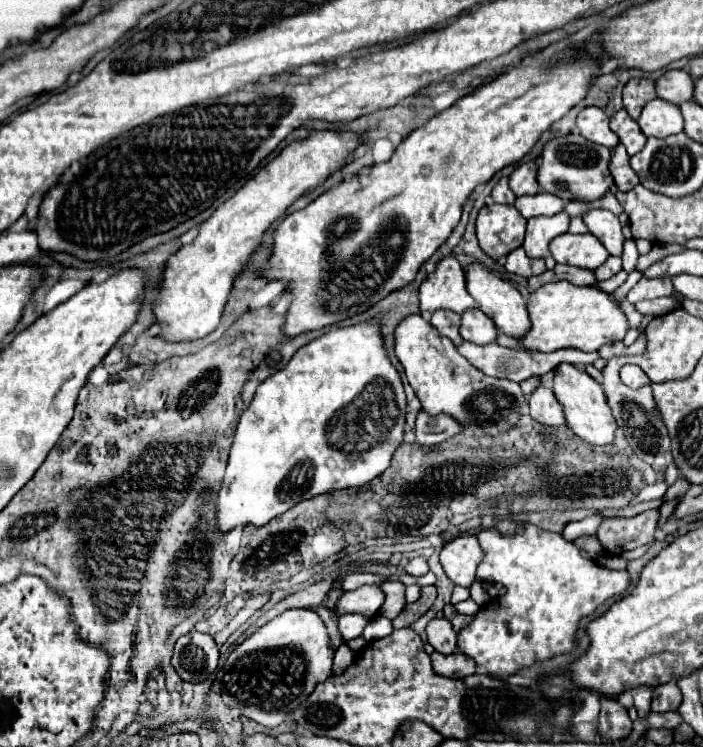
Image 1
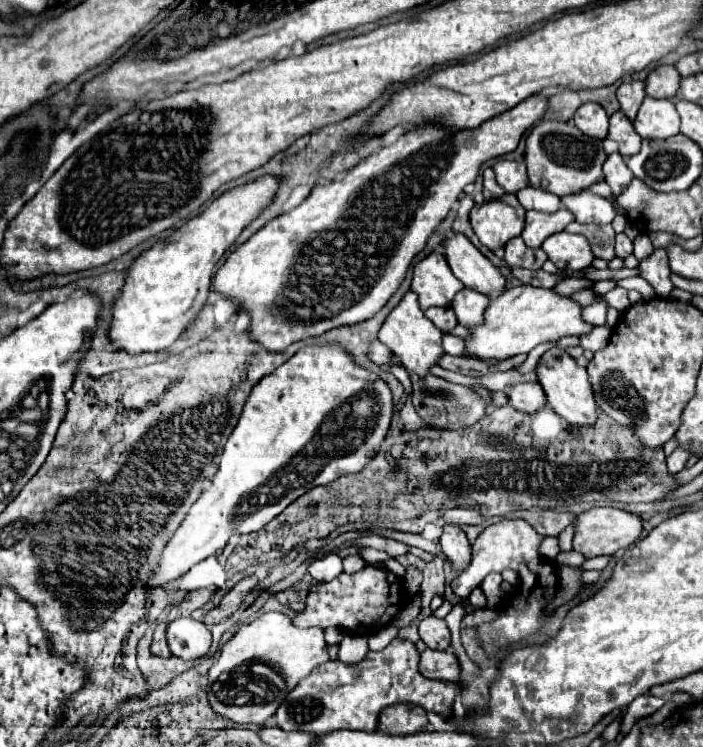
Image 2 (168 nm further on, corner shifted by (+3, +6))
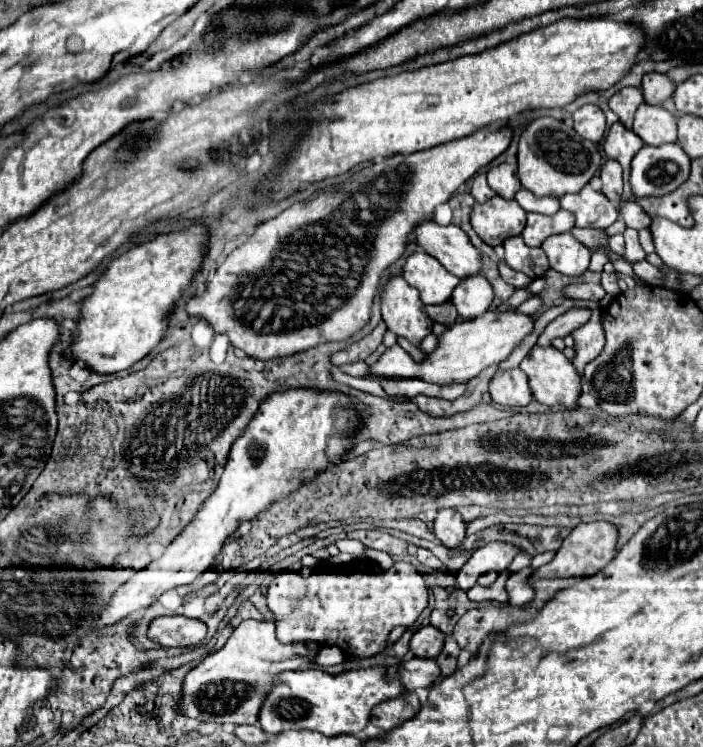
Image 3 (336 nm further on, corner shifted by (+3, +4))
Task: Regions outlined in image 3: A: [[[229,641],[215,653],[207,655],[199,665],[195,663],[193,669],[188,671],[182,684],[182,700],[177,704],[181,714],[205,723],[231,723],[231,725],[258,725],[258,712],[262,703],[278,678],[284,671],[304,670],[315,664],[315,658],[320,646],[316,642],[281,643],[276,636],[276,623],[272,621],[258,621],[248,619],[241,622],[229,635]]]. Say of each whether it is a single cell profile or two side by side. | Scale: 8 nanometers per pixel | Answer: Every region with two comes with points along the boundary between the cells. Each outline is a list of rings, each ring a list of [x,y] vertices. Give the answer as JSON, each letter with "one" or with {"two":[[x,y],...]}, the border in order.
{"A":"one"}

